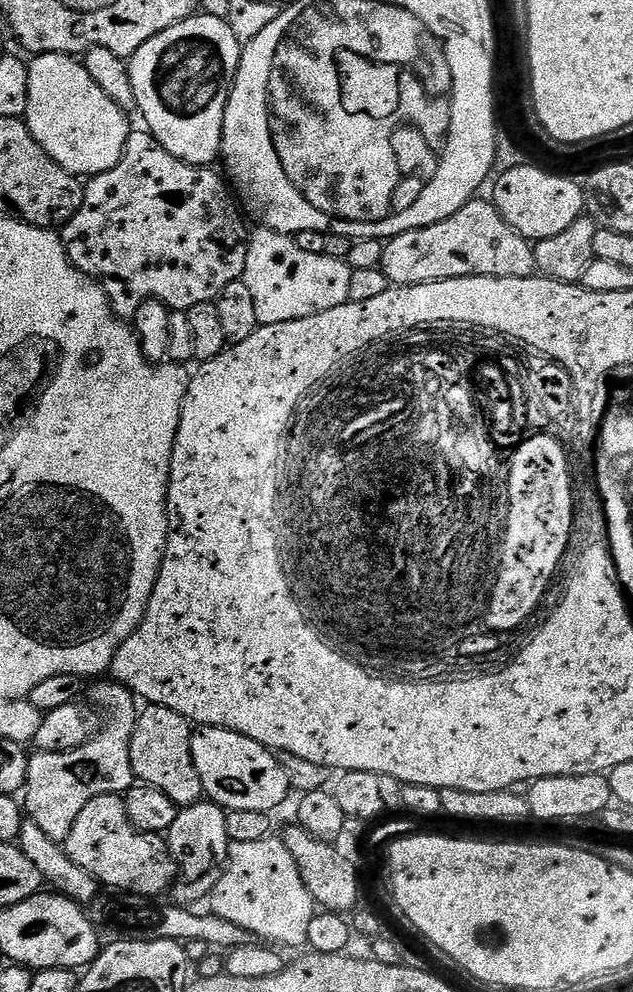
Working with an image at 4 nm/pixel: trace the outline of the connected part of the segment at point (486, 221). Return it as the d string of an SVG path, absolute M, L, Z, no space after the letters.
M474 198L458 214L437 224L393 236L384 245L380 268L386 274L389 285L405 288L411 284L438 282L450 278L467 276L493 276L494 278L526 278L537 275L533 245L522 234L518 234L504 221L495 204L487 199Z

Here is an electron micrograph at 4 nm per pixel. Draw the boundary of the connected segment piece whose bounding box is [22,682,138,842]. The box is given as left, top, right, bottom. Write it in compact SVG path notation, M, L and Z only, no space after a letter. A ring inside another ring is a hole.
M96 682L92 688L92 700L101 708L102 711L108 715L108 721L104 724L104 729L102 727L92 736L91 739L85 741L80 748L70 749L68 752L42 752L37 751L35 754L29 755L28 757L28 781L24 784L24 791L22 793L22 808L26 813L27 819L34 822L34 826L38 826L39 829L46 834L46 838L57 842L63 842L63 840L70 834L70 830L74 826L74 822L78 818L78 814L82 814L82 809L86 807L86 802L90 802L94 798L99 796L110 796L113 794L124 794L127 793L128 789L133 787L134 777L132 774L132 763L130 762L130 742L132 741L132 735L134 734L134 726L136 725L136 718L138 715L138 705L137 697L132 695L132 691L128 689L127 686L119 682L111 682L112 684L100 684L104 682Z

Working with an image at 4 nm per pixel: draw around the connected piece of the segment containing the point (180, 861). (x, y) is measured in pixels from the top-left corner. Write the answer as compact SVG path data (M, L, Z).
M197 802L181 807L174 818L174 826L166 833L166 847L178 869L170 889L170 896L177 905L192 906L195 900L211 897L214 886L228 863L226 818L228 812L218 804Z

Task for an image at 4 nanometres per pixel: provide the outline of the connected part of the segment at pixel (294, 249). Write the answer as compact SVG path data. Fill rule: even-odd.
M263 226L257 229L248 237L242 278L254 298L254 311L258 313L260 325L294 322L348 303L353 269L347 260L324 254L306 254L306 250L301 250L291 235Z

